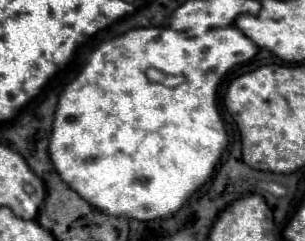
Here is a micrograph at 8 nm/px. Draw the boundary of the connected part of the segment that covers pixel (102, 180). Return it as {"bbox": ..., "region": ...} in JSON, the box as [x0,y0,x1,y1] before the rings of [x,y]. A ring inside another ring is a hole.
{"bbox":[48,26,256,222],"region":[[[234,26],[214,28],[196,38],[184,38],[170,28],[134,28],[100,44],[58,100],[48,146],[54,170],[86,202],[110,216],[148,222],[176,214],[206,184],[228,146],[228,134],[216,108],[218,84],[230,68],[248,62],[256,52],[254,42]],[[148,68],[164,74],[192,74],[192,82],[176,88],[152,84],[146,78]]]}

